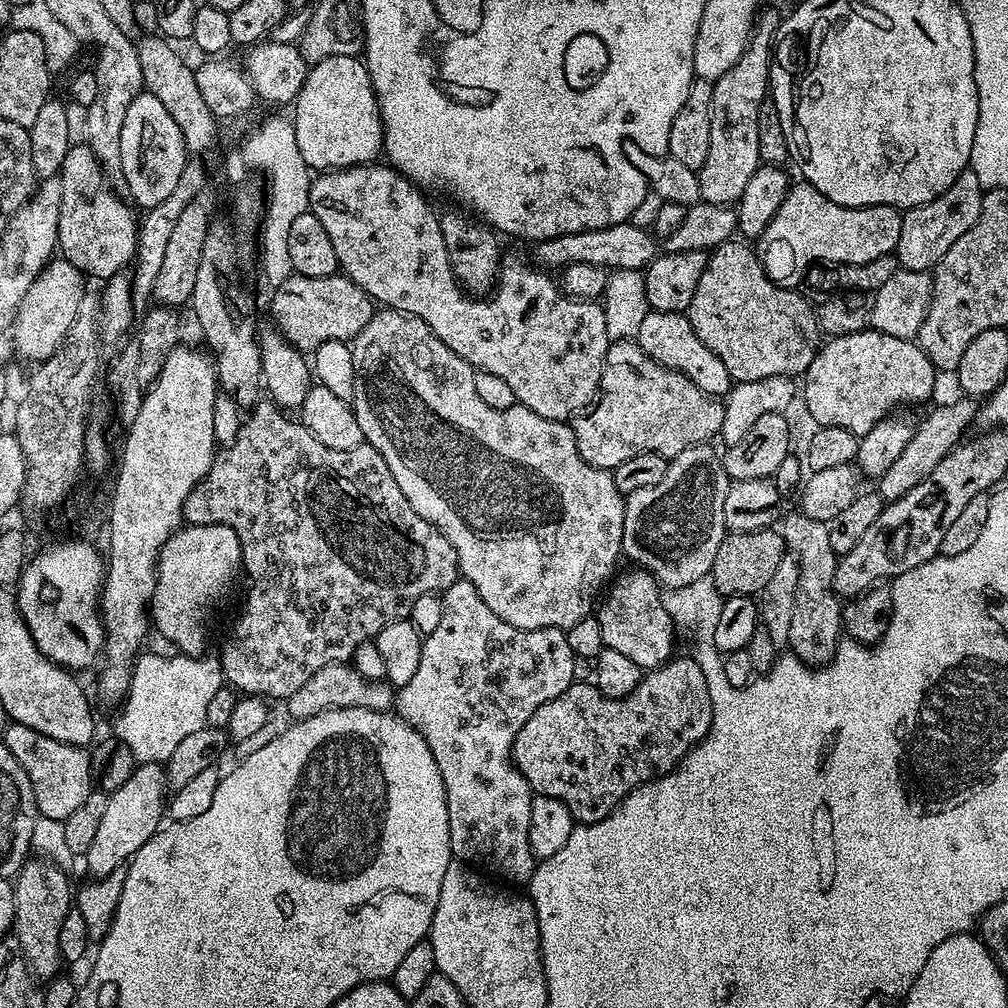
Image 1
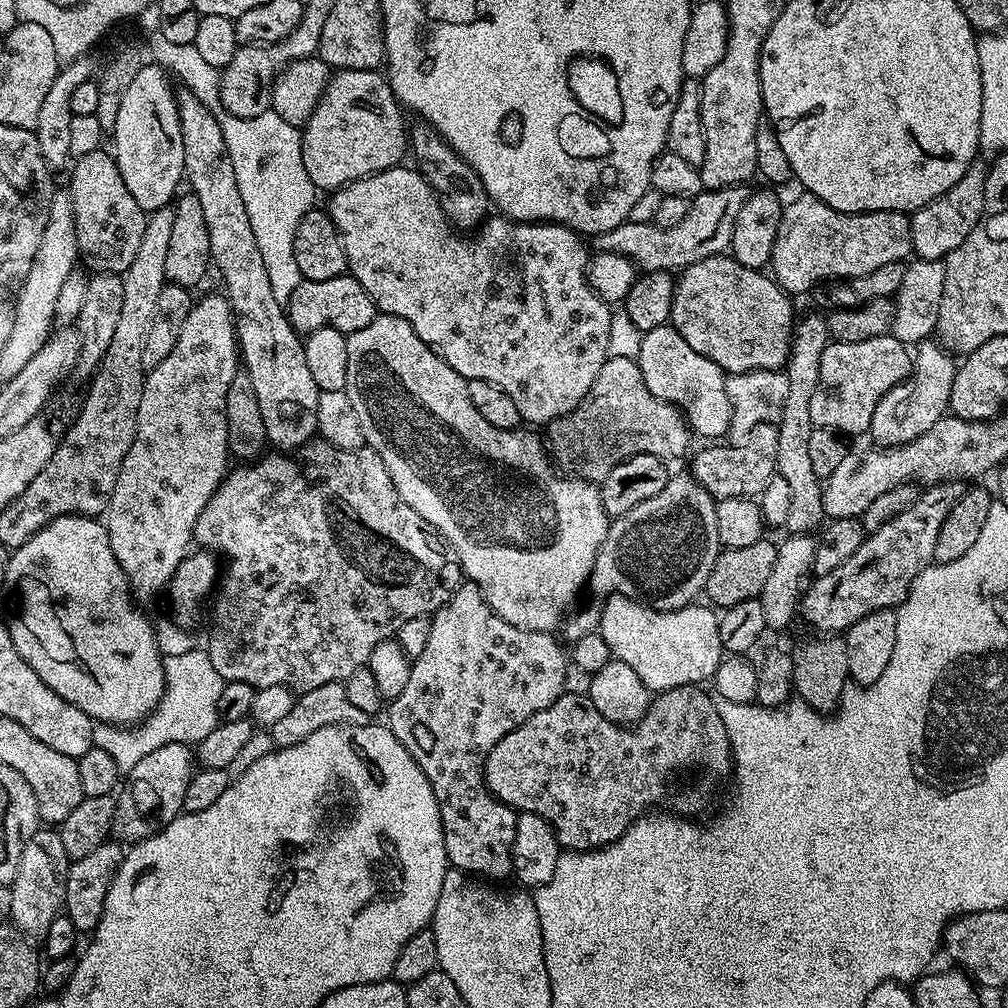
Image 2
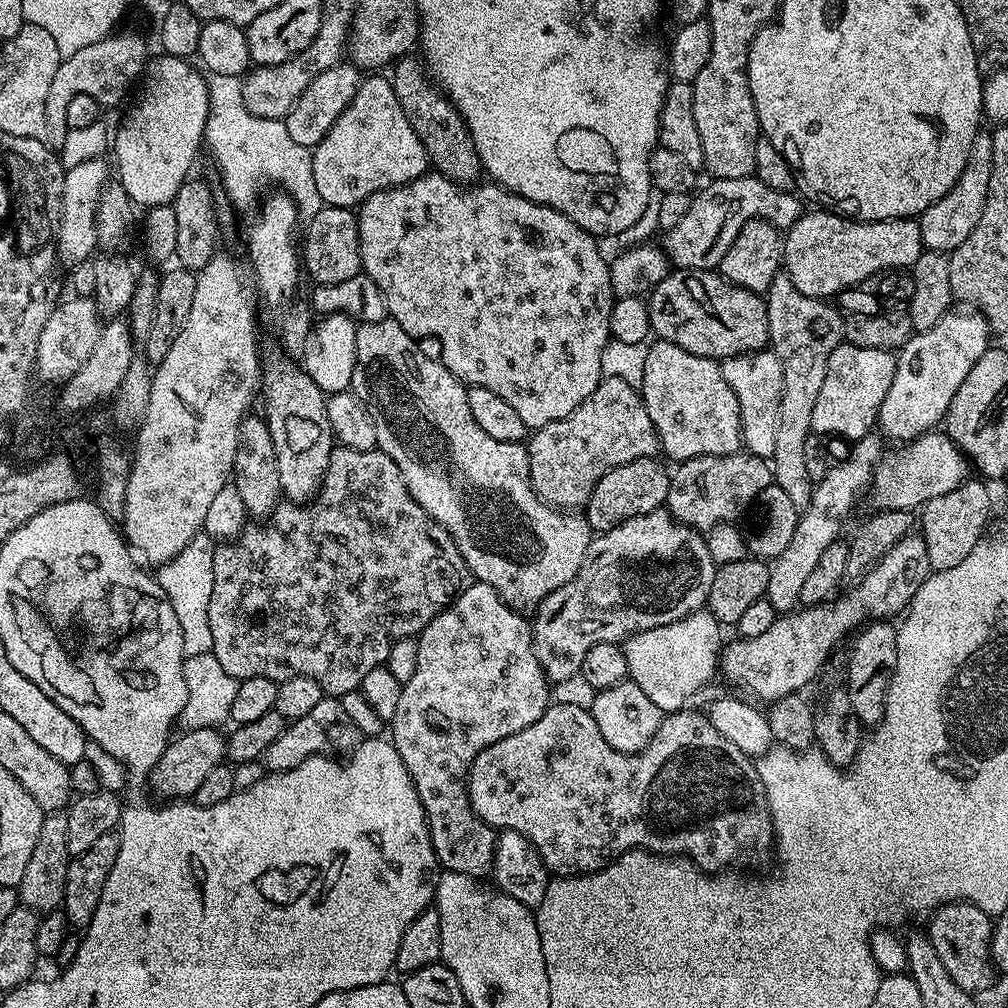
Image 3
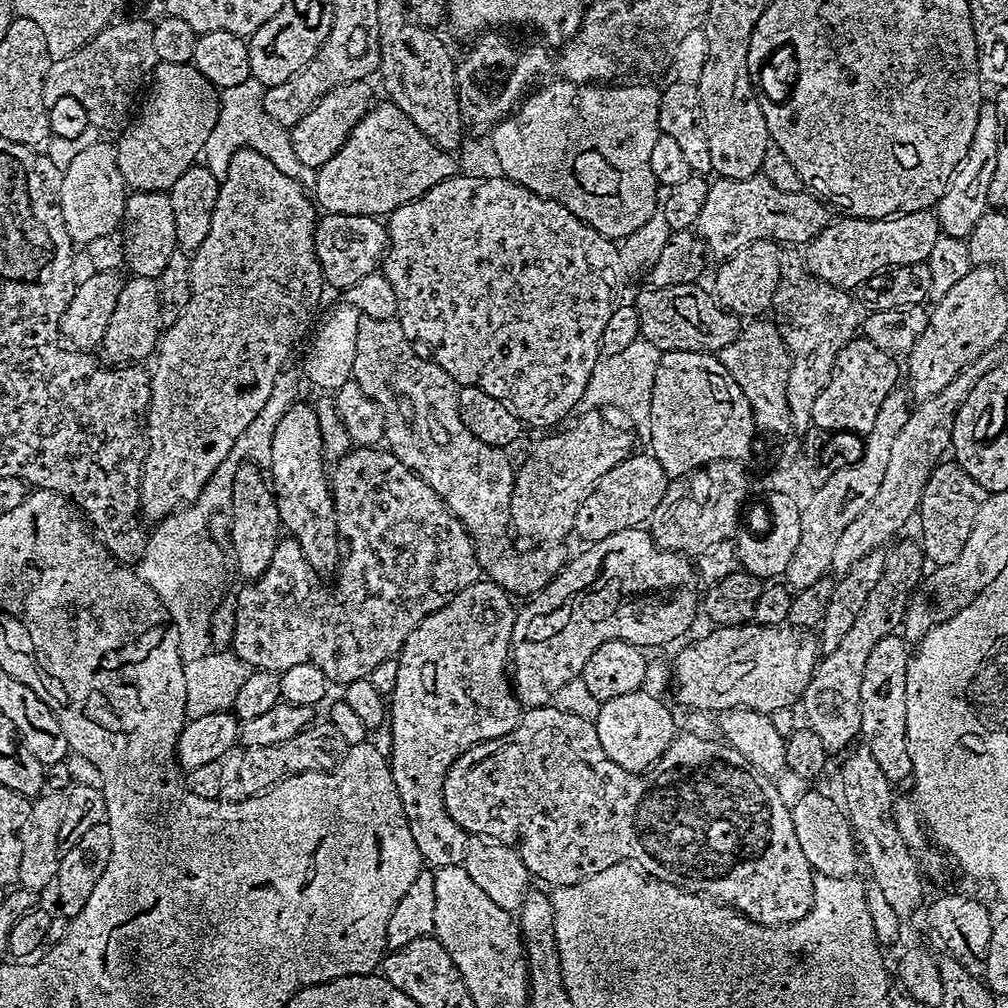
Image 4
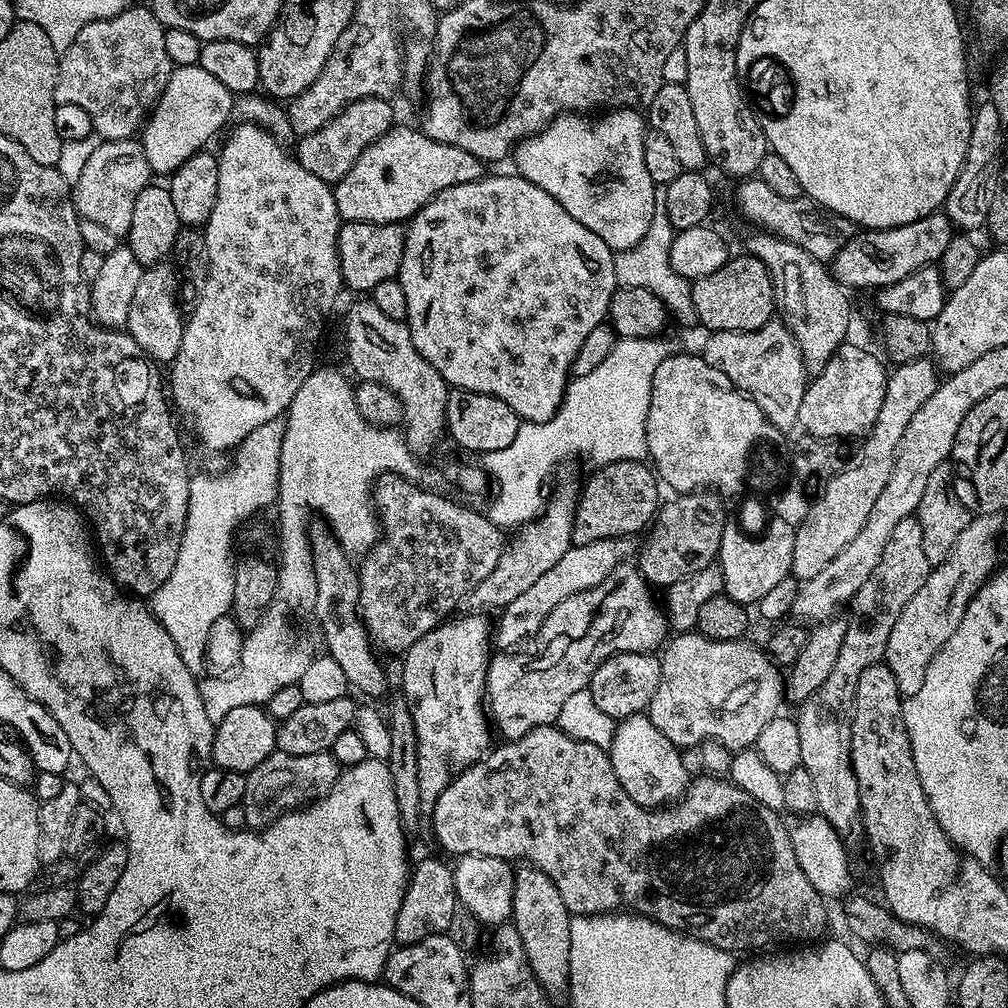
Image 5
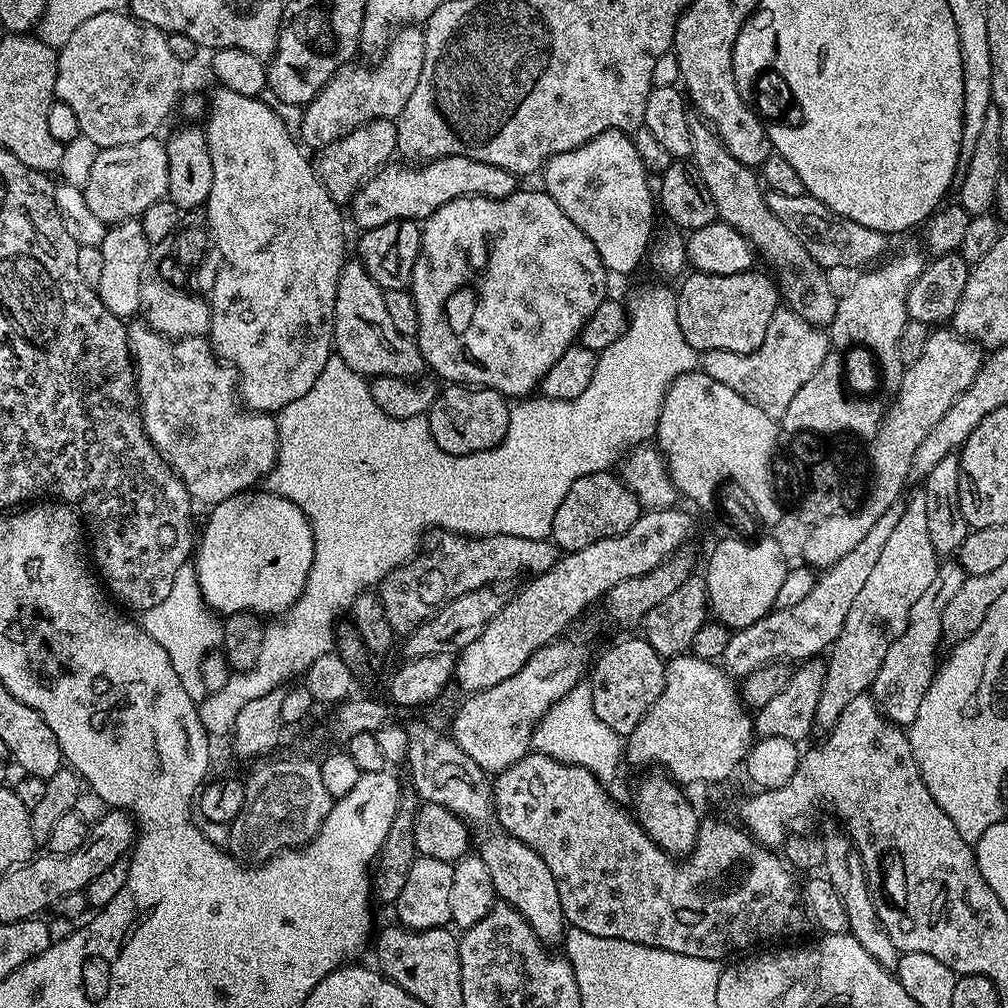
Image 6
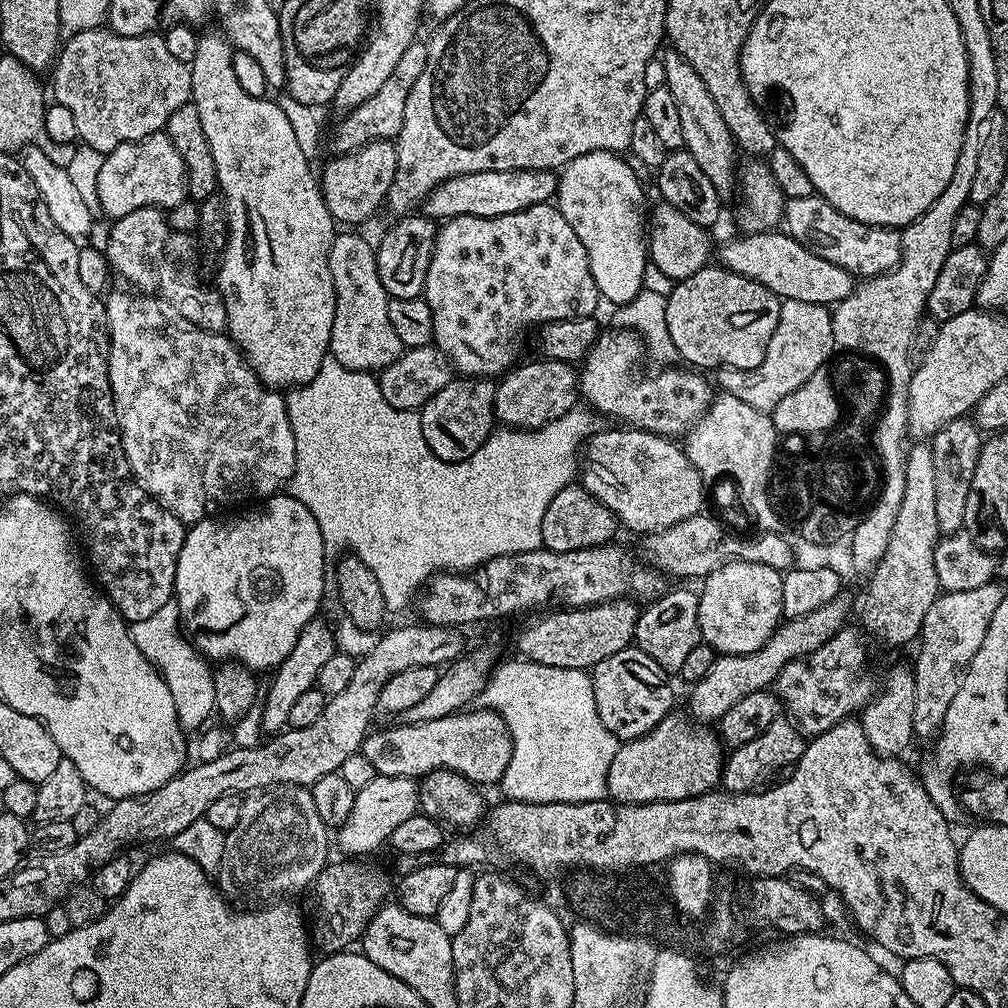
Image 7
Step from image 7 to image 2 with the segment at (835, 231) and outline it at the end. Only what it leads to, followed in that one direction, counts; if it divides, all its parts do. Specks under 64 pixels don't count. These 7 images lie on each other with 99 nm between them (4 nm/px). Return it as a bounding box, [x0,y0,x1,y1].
[590,186,749,273]

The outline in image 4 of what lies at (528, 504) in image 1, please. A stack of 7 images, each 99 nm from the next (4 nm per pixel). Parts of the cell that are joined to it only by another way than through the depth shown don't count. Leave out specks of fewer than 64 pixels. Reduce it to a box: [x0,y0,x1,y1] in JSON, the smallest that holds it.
[352,315,562,598]

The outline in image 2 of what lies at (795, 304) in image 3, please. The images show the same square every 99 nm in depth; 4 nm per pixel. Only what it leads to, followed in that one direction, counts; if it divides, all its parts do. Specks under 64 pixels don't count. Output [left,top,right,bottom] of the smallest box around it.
[776,315,829,534]

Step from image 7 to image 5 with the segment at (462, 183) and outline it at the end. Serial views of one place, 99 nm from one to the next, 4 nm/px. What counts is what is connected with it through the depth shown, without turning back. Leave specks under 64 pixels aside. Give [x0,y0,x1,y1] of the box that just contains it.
[334,126,485,224]

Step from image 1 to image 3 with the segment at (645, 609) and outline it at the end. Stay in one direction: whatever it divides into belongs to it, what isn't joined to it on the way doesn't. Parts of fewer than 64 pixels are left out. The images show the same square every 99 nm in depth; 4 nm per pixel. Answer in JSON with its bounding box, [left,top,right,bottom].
[622,610,724,713]

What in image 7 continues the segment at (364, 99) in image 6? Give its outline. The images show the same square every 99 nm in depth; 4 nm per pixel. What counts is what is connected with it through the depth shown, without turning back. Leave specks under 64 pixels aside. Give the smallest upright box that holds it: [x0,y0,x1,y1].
[332,43,427,153]

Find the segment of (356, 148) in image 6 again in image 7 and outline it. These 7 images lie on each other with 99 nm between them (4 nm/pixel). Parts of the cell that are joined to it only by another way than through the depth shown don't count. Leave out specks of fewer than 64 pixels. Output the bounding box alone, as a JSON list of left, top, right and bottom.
[320,140,397,226]

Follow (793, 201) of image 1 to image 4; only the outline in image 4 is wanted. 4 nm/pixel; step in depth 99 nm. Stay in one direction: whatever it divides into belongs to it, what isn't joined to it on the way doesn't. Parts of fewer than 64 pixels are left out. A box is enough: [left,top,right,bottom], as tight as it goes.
[803,211,942,290]

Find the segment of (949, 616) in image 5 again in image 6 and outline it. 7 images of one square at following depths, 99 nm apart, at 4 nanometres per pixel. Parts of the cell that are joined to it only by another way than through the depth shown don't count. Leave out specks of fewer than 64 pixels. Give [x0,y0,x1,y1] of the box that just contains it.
[870,562,966,726]

